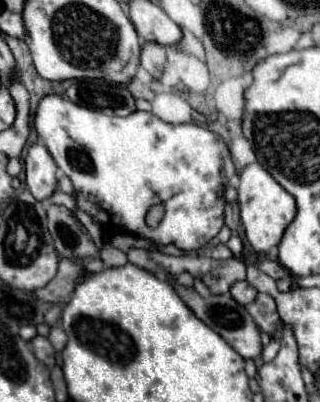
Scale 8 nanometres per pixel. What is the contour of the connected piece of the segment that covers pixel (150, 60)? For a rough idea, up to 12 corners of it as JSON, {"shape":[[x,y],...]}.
{"shape":[[144,43],[140,63],[154,79],[166,65],[164,47]]}

